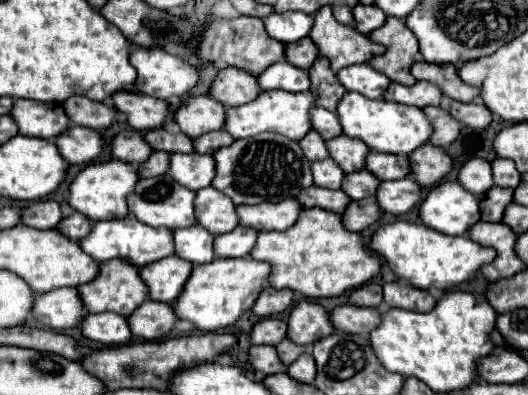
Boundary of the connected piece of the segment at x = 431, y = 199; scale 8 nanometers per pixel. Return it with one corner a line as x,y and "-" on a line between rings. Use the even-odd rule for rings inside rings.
442,182
432,188
420,202
418,214
424,226
448,236
466,234
480,220
478,200
458,182

